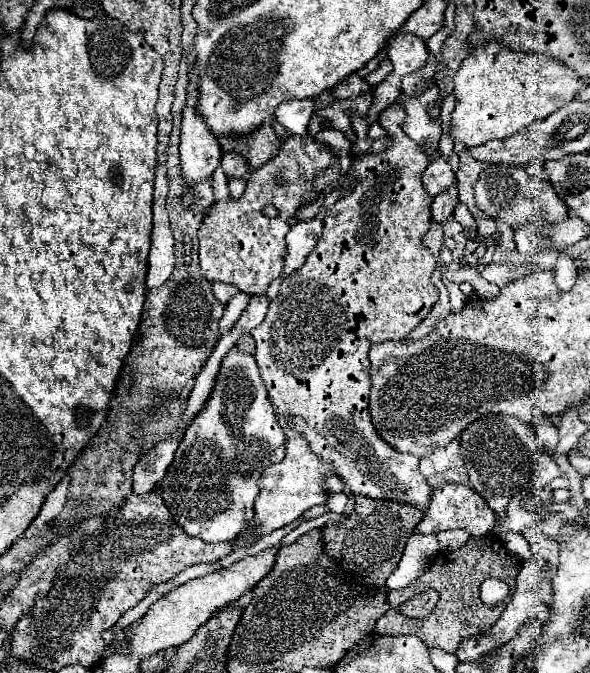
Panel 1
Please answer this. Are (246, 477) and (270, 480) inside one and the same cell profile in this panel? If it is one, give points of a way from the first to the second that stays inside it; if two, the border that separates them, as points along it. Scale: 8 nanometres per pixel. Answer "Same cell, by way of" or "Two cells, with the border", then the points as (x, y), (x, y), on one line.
Two cells, with the border (248, 530), (248, 522), (250, 522), (254, 515), (254, 502), (259, 494), (257, 481), (260, 479), (262, 472), (268, 466), (271, 466), (271, 463)

